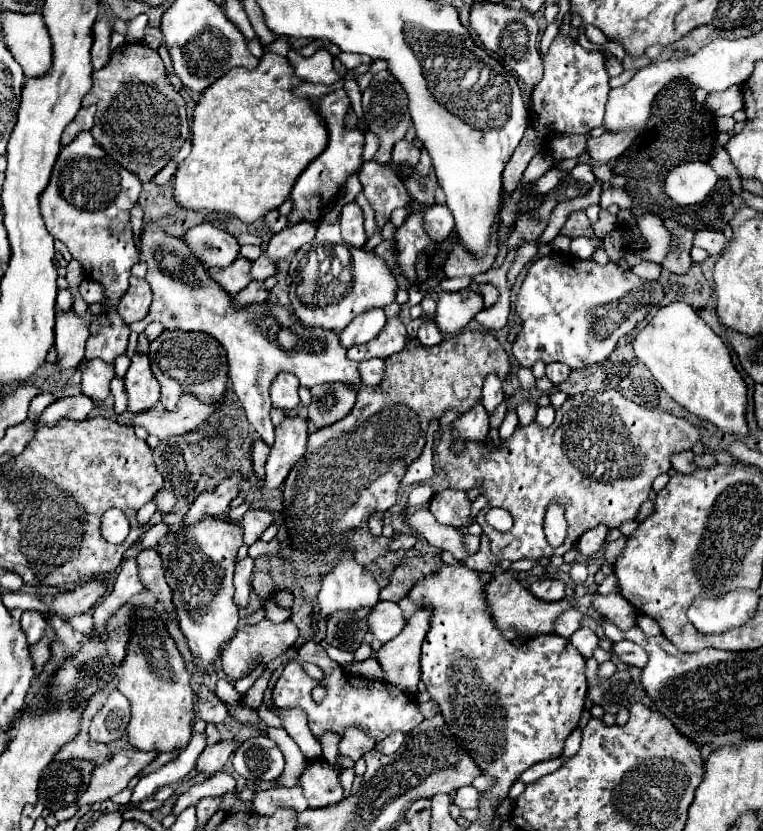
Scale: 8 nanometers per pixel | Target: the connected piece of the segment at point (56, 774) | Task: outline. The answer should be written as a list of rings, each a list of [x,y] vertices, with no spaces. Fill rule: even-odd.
[[[54,761],[40,779],[38,797],[50,811],[76,805],[88,787],[94,765],[90,761]]]

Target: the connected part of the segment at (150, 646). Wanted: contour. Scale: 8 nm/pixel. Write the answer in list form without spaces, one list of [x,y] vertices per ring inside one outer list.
[[[144,605],[134,607],[132,633],[118,679],[118,691],[132,705],[132,719],[128,723],[128,741],[132,747],[162,753],[172,749],[182,751],[188,745],[194,725],[194,691],[190,677],[182,653],[166,629],[162,613]]]

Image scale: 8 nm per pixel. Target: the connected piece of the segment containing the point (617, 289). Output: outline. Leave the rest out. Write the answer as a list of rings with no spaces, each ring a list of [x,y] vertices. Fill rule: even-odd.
[[[550,253],[532,263],[520,293],[516,297],[516,315],[520,319],[520,331],[512,343],[512,353],[520,367],[532,367],[542,361],[566,363],[572,369],[588,367],[610,357],[616,341],[630,333],[638,321],[648,315],[650,307],[656,307],[664,297],[662,287],[656,281],[642,281],[632,271],[626,273],[614,263],[598,265],[592,259],[578,259],[564,253]]]

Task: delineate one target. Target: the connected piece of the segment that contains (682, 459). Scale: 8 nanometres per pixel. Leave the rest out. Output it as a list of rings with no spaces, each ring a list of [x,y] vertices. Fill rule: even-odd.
[[[692,451],[680,453],[680,455],[672,457],[672,467],[676,469],[676,473],[686,473],[686,475],[688,475],[688,473],[694,473],[694,471],[698,469],[694,457],[696,457],[696,455],[694,455]]]

